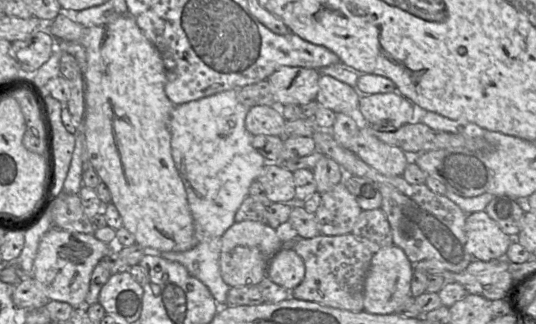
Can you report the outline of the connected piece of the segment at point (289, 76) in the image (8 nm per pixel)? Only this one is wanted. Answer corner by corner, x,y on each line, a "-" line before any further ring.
280,67
266,80
280,109
287,104
303,105
316,100
320,73
313,68

